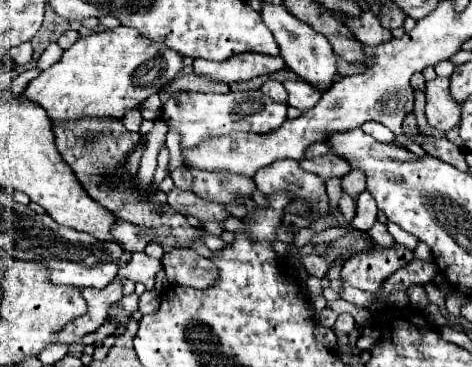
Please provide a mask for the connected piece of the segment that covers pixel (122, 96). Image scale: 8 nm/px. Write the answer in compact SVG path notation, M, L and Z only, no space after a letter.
M118 26L78 38L54 66L40 72L40 76L26 86L22 96L42 106L52 124L72 122L86 116L122 120L128 110L140 108L146 98L158 94L182 68L182 56L168 50L162 42L152 42L138 30Z

